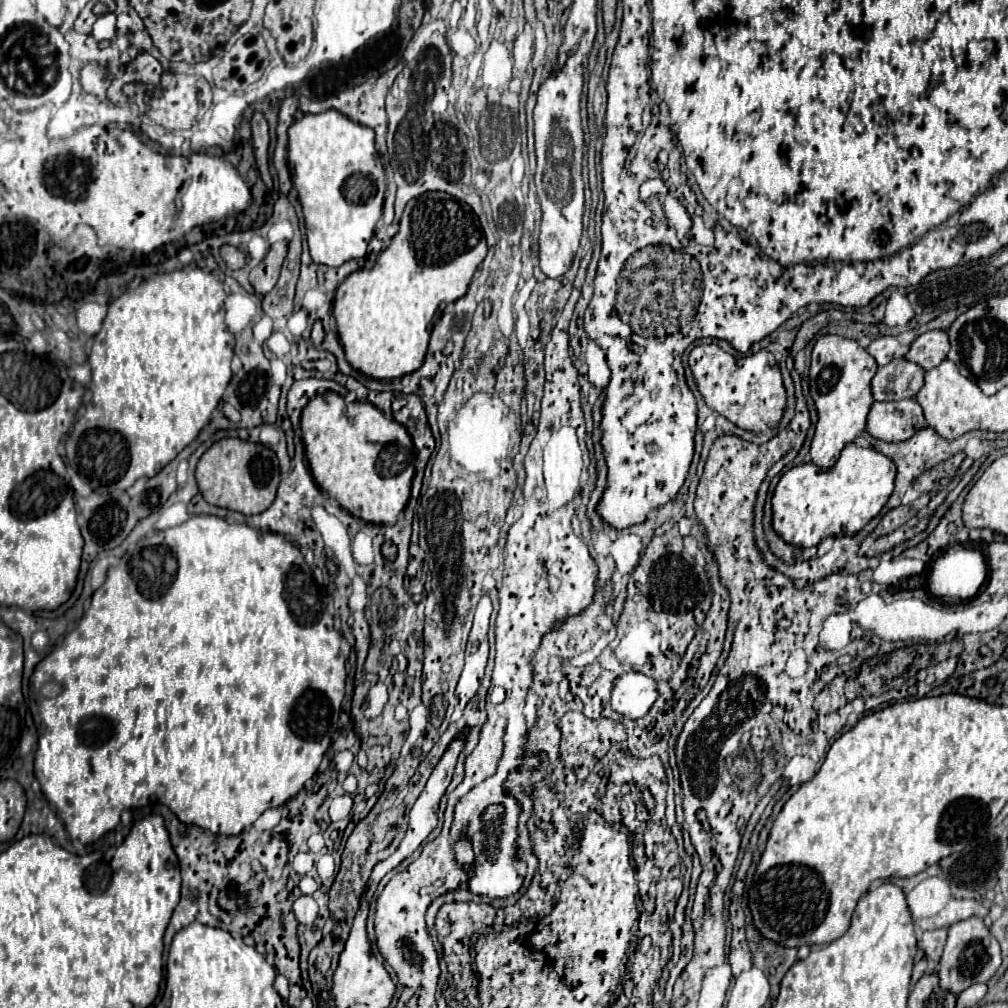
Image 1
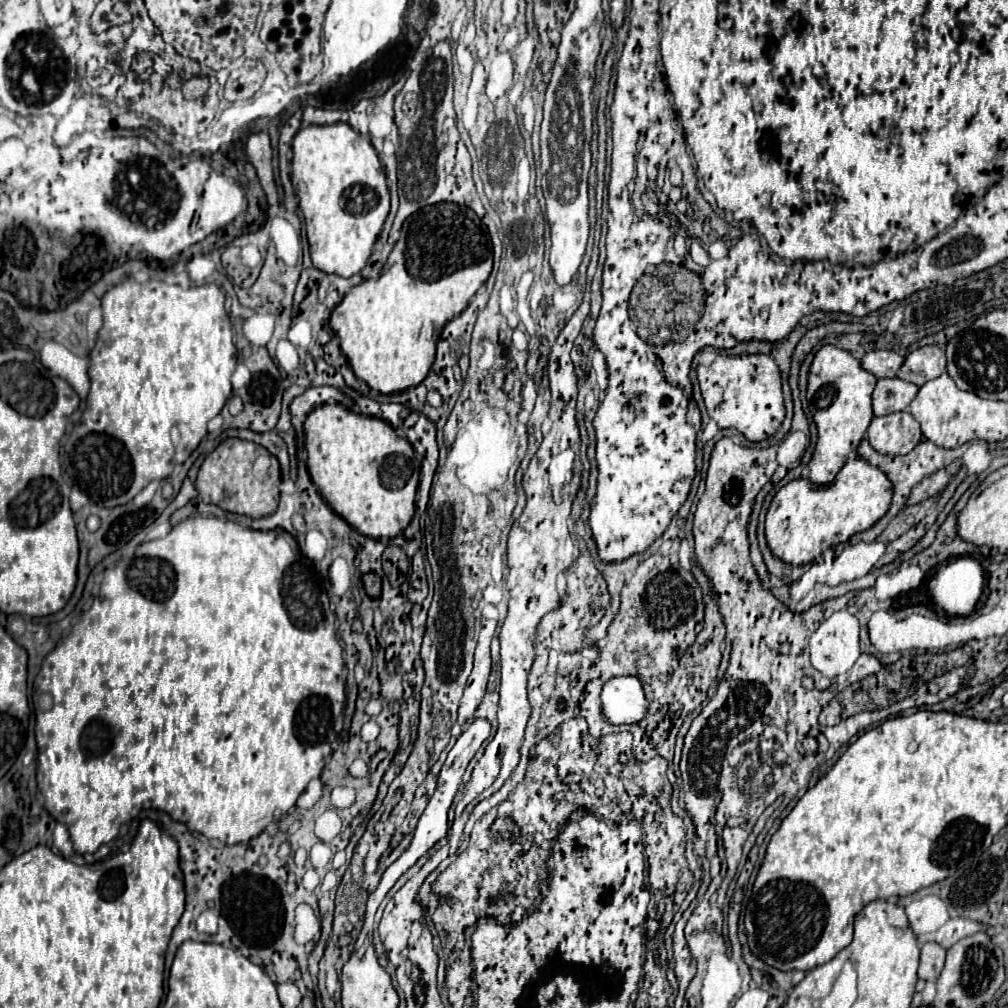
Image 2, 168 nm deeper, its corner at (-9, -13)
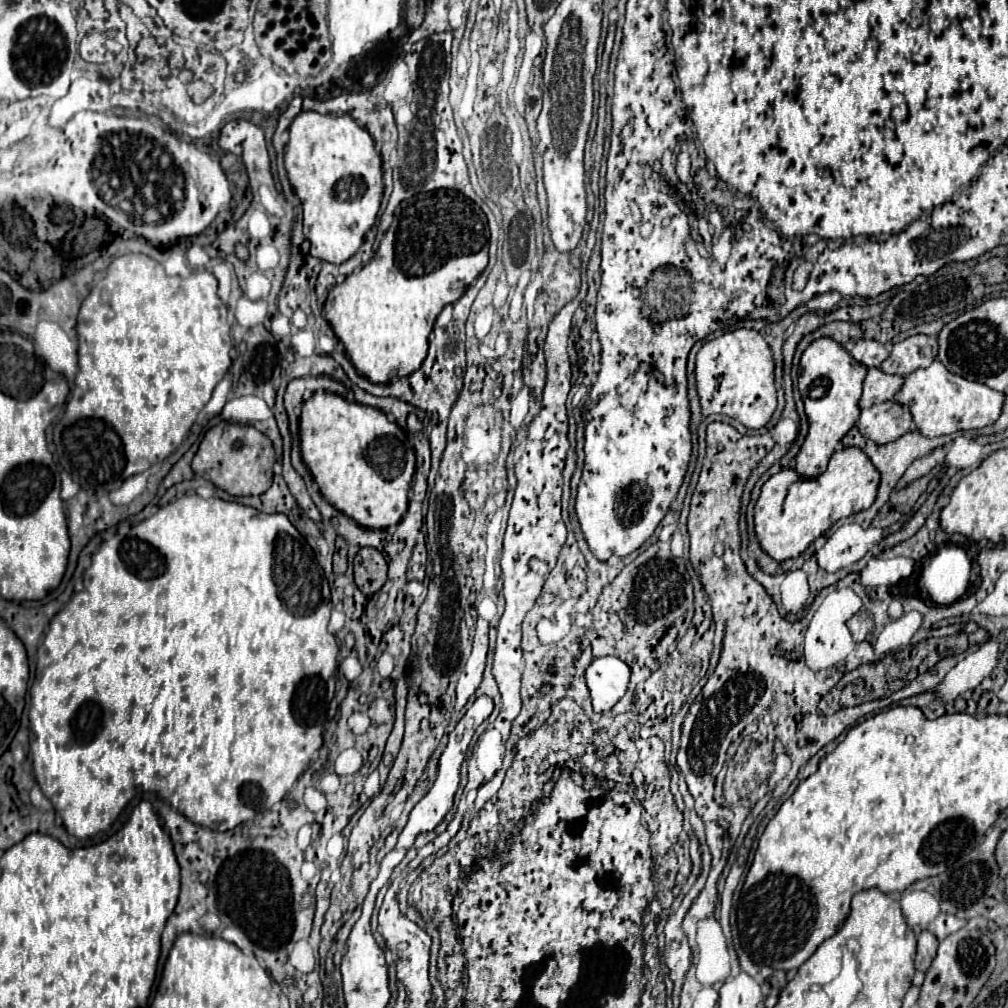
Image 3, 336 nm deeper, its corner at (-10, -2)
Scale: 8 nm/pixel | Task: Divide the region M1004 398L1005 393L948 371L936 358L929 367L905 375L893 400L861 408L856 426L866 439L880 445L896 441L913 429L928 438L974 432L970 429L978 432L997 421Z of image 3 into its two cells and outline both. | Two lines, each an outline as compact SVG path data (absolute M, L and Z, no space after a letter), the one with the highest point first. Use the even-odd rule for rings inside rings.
M936 358L929 367L905 375L902 387L895 393L893 400L910 409L915 430L924 437L936 438L974 432L970 429L978 432L994 424L1002 412L1004 398L1005 393L948 371Z
M894 400L861 408L856 426L866 439L880 445L896 441L914 429L910 409Z

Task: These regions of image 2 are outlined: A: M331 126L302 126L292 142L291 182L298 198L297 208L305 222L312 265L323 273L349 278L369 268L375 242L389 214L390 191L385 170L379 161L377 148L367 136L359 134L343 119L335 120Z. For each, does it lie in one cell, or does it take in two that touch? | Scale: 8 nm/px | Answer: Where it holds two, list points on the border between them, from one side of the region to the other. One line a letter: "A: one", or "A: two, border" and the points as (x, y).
A: one

